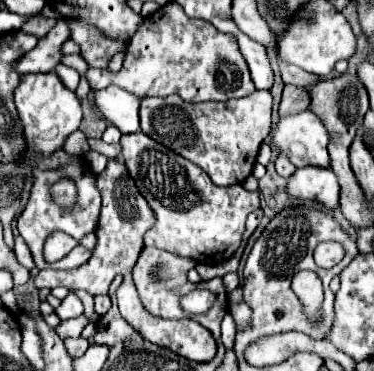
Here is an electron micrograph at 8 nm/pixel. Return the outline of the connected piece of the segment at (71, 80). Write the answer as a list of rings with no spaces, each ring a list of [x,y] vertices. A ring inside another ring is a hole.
[[[60,63],[60,65],[56,67],[56,75],[62,79],[62,83],[64,83],[70,91],[76,91],[76,87],[78,87],[78,79],[80,79],[80,75],[78,75],[76,69],[66,67],[66,65]]]

